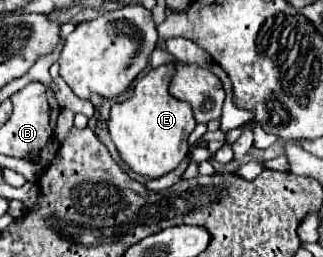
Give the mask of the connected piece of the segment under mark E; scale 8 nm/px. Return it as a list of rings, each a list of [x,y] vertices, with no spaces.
[[[174,63],[150,69],[136,83],[132,95],[126,101],[114,103],[110,109],[110,137],[116,143],[122,159],[140,175],[162,177],[174,171],[188,153],[188,135],[196,127],[192,107],[170,95],[168,85],[174,75]]]

